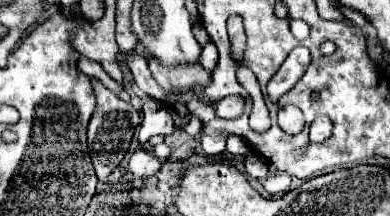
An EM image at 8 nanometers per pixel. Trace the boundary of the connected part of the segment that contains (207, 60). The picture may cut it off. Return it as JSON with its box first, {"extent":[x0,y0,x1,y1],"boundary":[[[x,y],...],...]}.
{"extent":[200,41,218,73],"boundary":[[[208,41],[208,43],[204,45],[202,55],[200,55],[200,63],[202,63],[202,67],[204,67],[208,73],[212,73],[212,71],[216,69],[216,63],[218,63],[218,49],[216,49],[216,45],[214,45],[212,41]]]}

